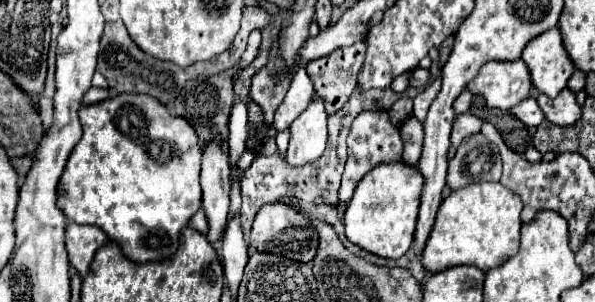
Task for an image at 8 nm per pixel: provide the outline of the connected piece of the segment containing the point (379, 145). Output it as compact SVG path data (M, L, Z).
M386 111L360 113L354 119L350 135L348 135L348 163L346 163L346 171L342 175L342 185L338 191L340 205L350 201L352 191L358 185L358 181L364 177L364 173L372 171L380 163L396 163L396 161L400 161L400 157L402 157L402 139L400 139L398 127L394 127L390 123L388 113Z

